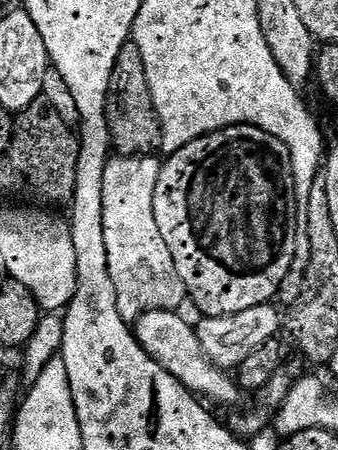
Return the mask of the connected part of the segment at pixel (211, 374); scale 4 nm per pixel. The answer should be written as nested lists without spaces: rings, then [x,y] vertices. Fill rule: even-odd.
[[[153,310],[146,312],[140,320],[134,321],[133,331],[139,339],[139,344],[159,365],[177,382],[184,384],[187,389],[200,398],[208,396],[219,404],[235,404],[241,397],[241,389],[234,379],[231,380],[224,369],[216,366],[207,357],[205,350],[199,341],[199,333],[194,327],[191,328],[179,317],[178,311]]]

